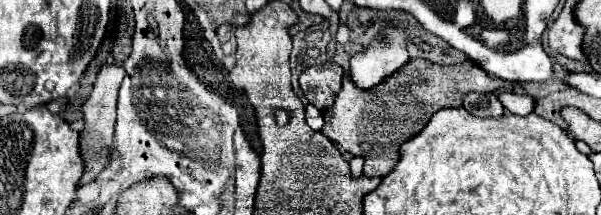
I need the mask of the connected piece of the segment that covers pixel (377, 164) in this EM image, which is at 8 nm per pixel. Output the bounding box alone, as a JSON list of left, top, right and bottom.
[321,59,505,177]

